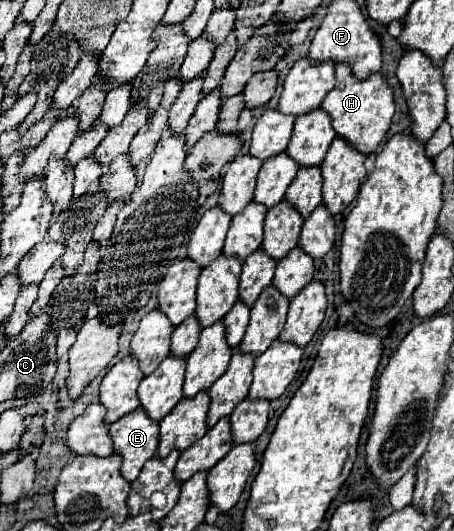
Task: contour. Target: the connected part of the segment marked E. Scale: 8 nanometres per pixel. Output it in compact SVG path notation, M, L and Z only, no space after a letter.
M142 407L134 409L130 415L124 415L110 425L110 435L114 439L114 451L122 455L122 475L128 481L134 481L142 471L144 463L158 453L160 427L154 419L148 417Z

